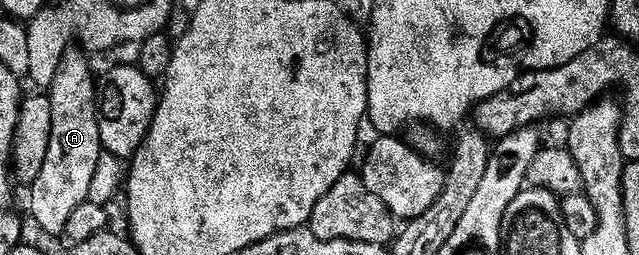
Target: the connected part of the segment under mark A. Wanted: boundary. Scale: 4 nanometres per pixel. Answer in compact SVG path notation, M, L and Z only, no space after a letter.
M70 50L59 66L59 72L48 89L50 97L50 145L48 158L44 158L44 170L29 185L30 212L34 220L50 236L61 237L65 233L69 219L76 214L76 210L90 199L90 191L100 166L100 158L104 151L102 146L102 131L100 130L100 88L94 85L94 72L90 69L91 57L85 51Z

